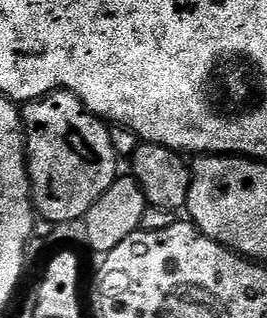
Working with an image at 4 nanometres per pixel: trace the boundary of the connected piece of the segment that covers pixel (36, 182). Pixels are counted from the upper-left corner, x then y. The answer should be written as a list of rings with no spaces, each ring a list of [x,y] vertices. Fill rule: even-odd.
[[[66,91],[47,93],[35,101],[26,102],[22,106],[21,116],[27,142],[27,172],[31,179],[31,196],[38,216],[54,223],[78,222],[87,216],[89,207],[93,207],[93,203],[97,203],[97,199],[101,199],[101,195],[109,191],[120,172],[120,162],[115,155],[108,122],[90,113],[81,99]]]

